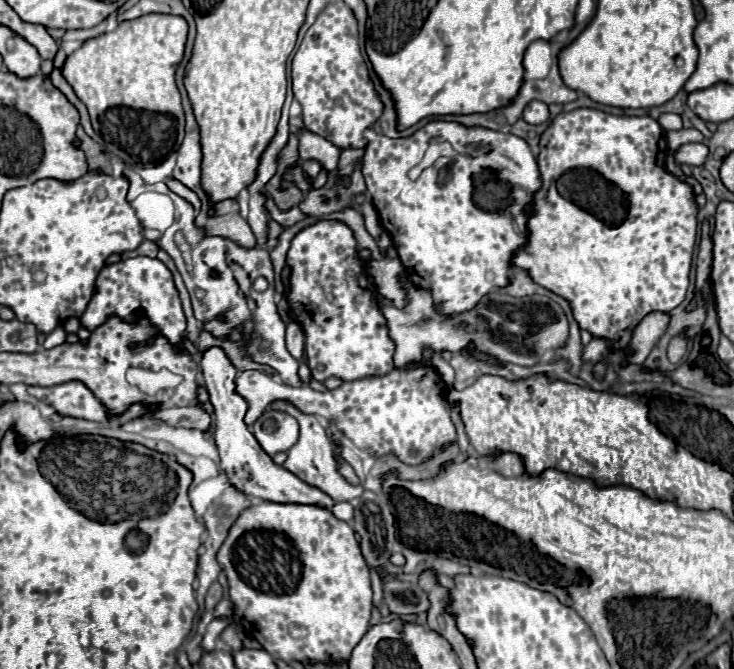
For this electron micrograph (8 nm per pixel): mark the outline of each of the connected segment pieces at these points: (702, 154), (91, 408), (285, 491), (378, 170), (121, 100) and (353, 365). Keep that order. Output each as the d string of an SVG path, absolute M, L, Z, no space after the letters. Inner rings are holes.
M682 144L674 158L680 164L690 164L690 166L702 166L708 156L708 148L704 144Z
M64 382L50 388L28 386L28 394L56 408L56 412L64 416L74 416L94 422L112 420L112 416L106 412L102 402L82 382Z
M218 346L208 348L202 354L200 368L202 368L206 390L210 394L210 402L214 406L214 424L216 424L214 438L216 438L216 446L218 446L218 452L220 452L220 468L228 474L230 482L240 492L244 492L252 498L266 500L266 502L314 504L314 506L322 506L322 508L332 508L336 502L328 494L324 494L322 490L318 490L318 488L314 488L306 482L302 482L298 476L294 476L286 468L274 464L270 460L270 456L260 448L260 444L256 442L256 438L252 436L252 432L244 424L244 414L248 410L248 404L234 390L236 388L234 378L236 378L238 370L232 366L226 352Z
M432 120L408 138L386 138L382 134L370 138L362 160L362 174L366 178L368 194L380 214L380 224L392 236L394 248L398 250L410 282L432 290L434 302L440 304L442 314L466 312L474 308L484 294L508 284L510 258L526 242L526 220L532 194L542 184L536 158L522 138L480 126L468 128L458 122ZM432 138L448 140L456 156L440 156L434 166L416 172L414 168L420 164Z
M146 14L128 22L120 22L114 32L86 40L74 54L68 56L62 74L74 88L76 96L86 104L94 130L104 138L106 150L120 156L130 168L156 166L176 152L184 138L184 110L180 92L174 82L176 68L184 54L188 22L174 14Z
M324 220L302 230L292 240L288 252L288 266L292 268L288 302L296 320L304 328L306 356L314 380L322 382L330 376L336 376L340 380L358 380L368 376L384 376L390 370L394 370L394 362L392 362L394 342L388 336L386 318L382 316L382 312L374 302L372 282L366 274L362 258L358 256L358 246L348 226L344 226L342 222Z

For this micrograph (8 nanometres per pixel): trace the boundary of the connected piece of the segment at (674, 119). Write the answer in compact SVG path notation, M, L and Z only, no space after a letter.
M662 114L658 118L658 124L662 126L664 132L670 132L670 130L682 130L682 118L678 114Z

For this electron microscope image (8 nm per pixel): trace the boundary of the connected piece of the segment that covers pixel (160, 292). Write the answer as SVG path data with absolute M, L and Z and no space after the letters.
M128 258L110 266L104 266L102 272L98 274L96 280L96 292L86 308L86 312L82 314L80 322L84 328L94 330L100 324L104 324L110 316L120 316L128 322L134 320L134 312L142 308L144 314L150 318L150 322L154 326L160 328L160 332L172 342L182 346L182 338L186 336L186 318L182 312L182 304L178 298L178 290L172 282L172 274L170 270L154 258Z

